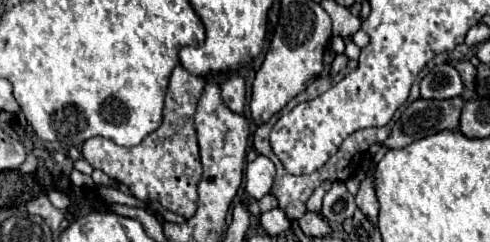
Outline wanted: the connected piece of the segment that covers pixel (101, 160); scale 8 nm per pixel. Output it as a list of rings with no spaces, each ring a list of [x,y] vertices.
[[[180,63],[174,67],[164,101],[162,125],[150,133],[136,147],[120,147],[108,139],[92,137],[82,145],[82,157],[108,177],[126,185],[140,201],[158,201],[164,209],[184,217],[192,217],[198,209],[198,181],[202,179],[202,165],[198,155],[194,111],[204,87],[204,79],[188,73]]]

